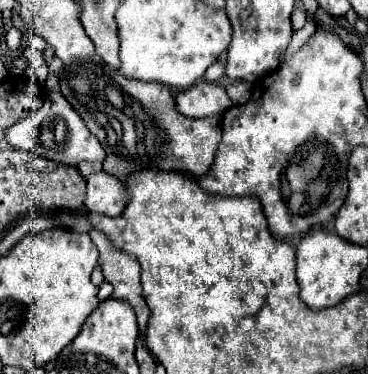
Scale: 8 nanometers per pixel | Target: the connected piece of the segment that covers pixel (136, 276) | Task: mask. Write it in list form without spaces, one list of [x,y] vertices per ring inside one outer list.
[[[96,229],[90,231],[90,237],[94,245],[100,251],[100,263],[102,263],[102,273],[104,279],[114,285],[114,297],[120,297],[128,301],[138,317],[138,329],[140,335],[144,335],[146,325],[148,325],[148,305],[142,299],[142,287],[140,287],[140,265],[136,263],[134,257],[118,251],[112,247],[112,243]]]

